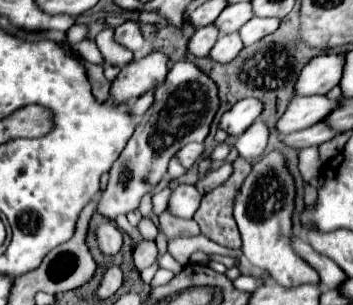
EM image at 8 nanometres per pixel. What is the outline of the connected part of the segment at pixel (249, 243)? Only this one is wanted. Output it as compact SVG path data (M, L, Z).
M273 150L253 164L233 204L233 218L243 238L243 256L251 266L271 272L271 278L285 288L319 282L317 270L299 258L291 248L295 194L295 182L287 168L287 158L283 152Z

